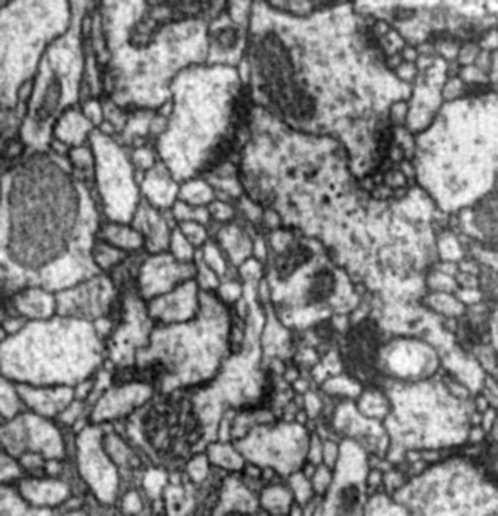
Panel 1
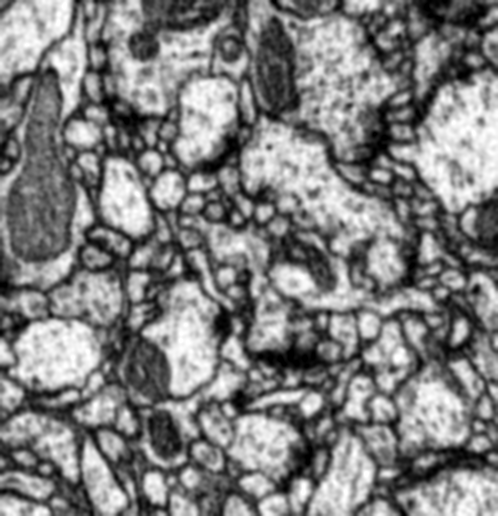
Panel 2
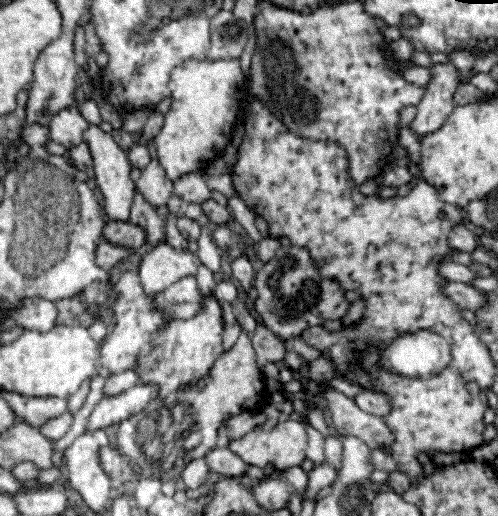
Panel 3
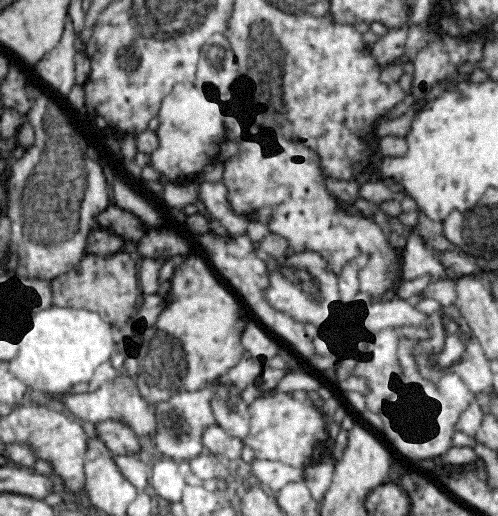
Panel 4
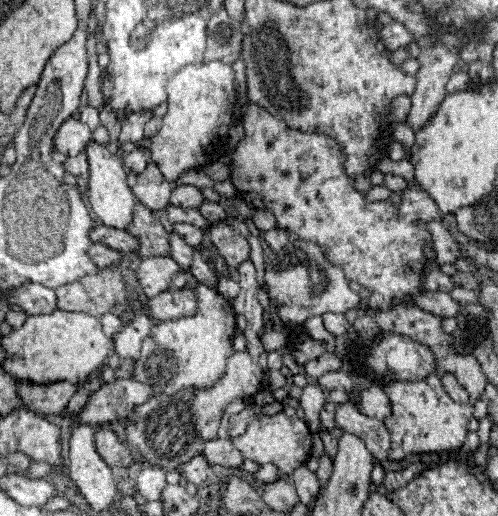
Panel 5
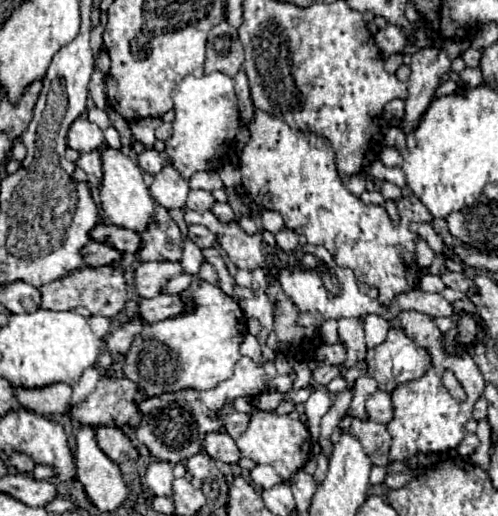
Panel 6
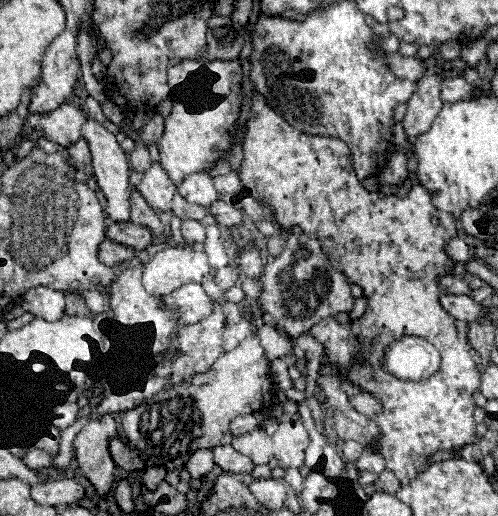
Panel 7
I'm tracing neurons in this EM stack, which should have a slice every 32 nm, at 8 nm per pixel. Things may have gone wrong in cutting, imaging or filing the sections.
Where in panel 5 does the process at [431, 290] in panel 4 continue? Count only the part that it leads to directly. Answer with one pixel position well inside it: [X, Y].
[466, 280]

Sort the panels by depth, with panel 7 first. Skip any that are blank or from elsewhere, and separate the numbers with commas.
7, 3, 1, 5, 6, 2, 4

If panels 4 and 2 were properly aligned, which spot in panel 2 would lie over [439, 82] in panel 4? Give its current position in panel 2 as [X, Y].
[440, 66]

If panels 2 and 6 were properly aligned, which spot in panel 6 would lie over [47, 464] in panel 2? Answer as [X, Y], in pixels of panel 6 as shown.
[40, 469]

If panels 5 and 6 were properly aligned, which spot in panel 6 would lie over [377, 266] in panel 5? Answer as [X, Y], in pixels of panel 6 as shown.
[380, 269]

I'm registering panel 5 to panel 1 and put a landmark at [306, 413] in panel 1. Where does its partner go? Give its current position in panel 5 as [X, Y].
[305, 407]

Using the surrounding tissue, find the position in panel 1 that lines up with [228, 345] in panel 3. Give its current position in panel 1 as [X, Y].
[233, 345]

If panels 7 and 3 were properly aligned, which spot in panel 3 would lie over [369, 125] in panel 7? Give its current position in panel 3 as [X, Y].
[373, 128]

